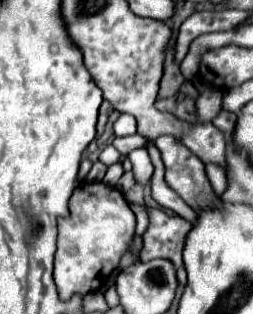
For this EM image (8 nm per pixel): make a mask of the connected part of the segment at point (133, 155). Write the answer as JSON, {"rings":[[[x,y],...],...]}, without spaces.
{"rings":[[[140,148],[140,150],[130,152],[128,158],[130,158],[130,162],[132,162],[132,172],[134,172],[136,184],[140,184],[142,188],[150,186],[150,178],[152,178],[152,174],[154,174],[154,166],[152,166],[152,162],[150,162],[148,152],[146,152],[144,148]]]}

